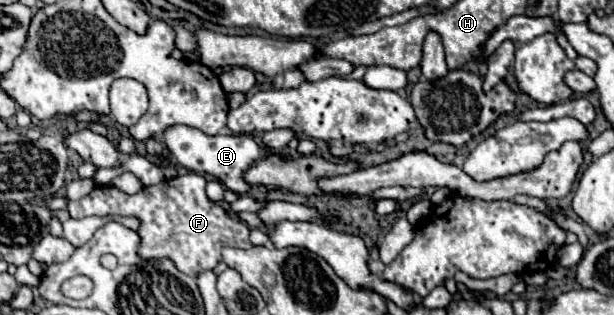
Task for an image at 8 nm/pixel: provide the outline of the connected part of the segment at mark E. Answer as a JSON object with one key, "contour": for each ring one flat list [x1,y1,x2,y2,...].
{"contour":[[169,126,163,130,161,134,161,142,169,148,171,156,175,158,175,162,183,168,187,168,189,172,197,172,197,174,211,174,215,176,223,186,227,186,229,190,237,192,237,194,245,194,249,192,249,184,241,180,241,174,247,170,247,166,251,162,255,162,257,158,263,158,267,154,265,148,261,148,253,136,241,136,241,134,217,134,217,136,207,136,201,130,189,128,189,126]]}

